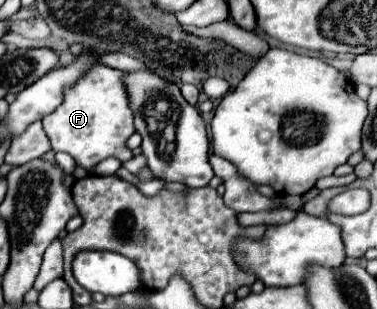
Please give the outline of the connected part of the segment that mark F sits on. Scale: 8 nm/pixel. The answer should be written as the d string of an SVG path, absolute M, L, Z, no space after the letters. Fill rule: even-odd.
M91 65L81 79L63 91L63 103L55 113L43 119L45 133L51 141L53 151L69 153L79 167L87 173L107 157L117 157L121 161L133 159L133 151L127 149L127 139L133 135L133 111L129 107L127 91L121 83L125 73L105 65Z

